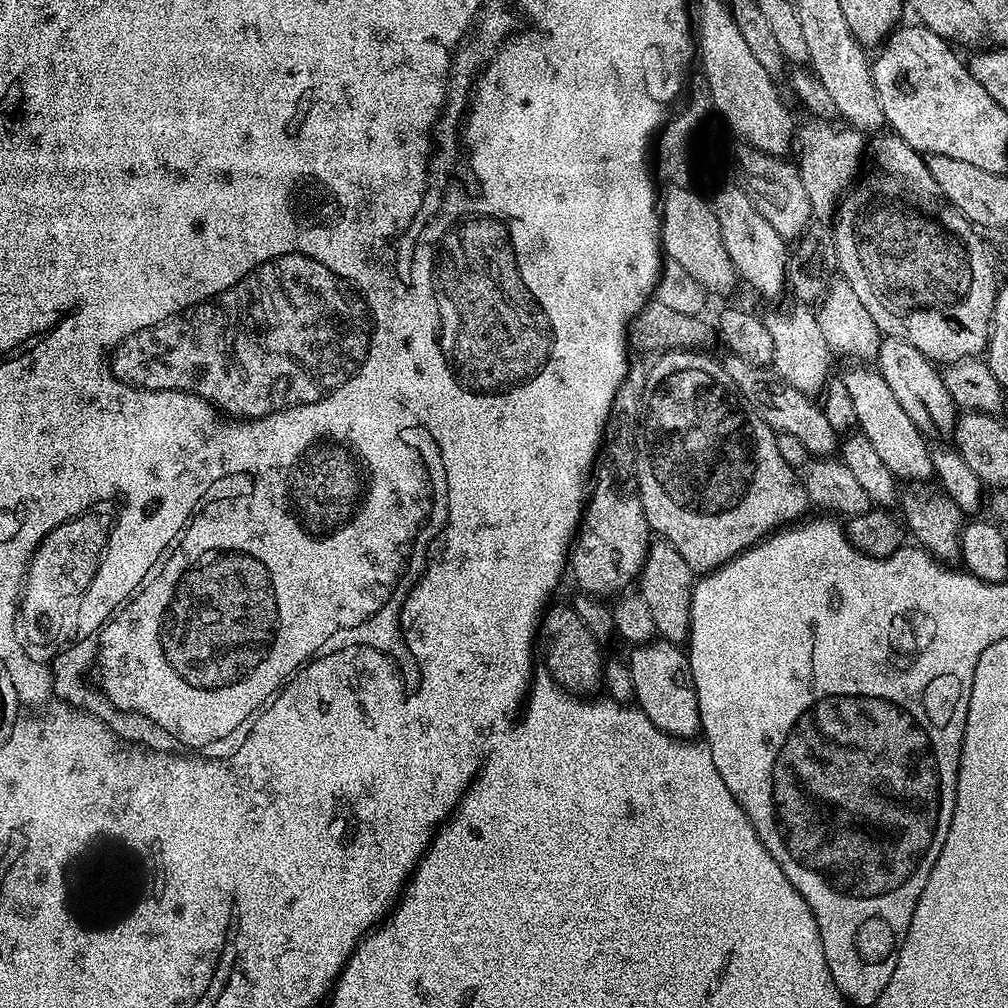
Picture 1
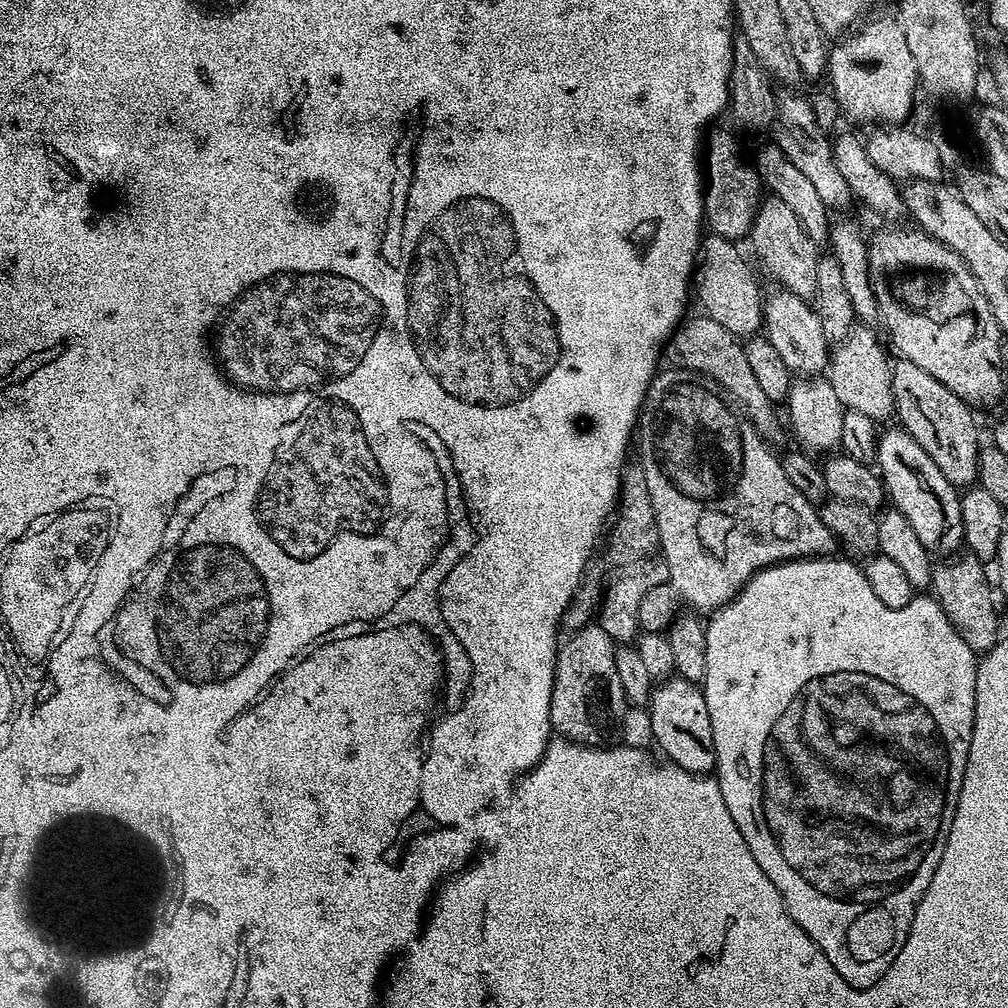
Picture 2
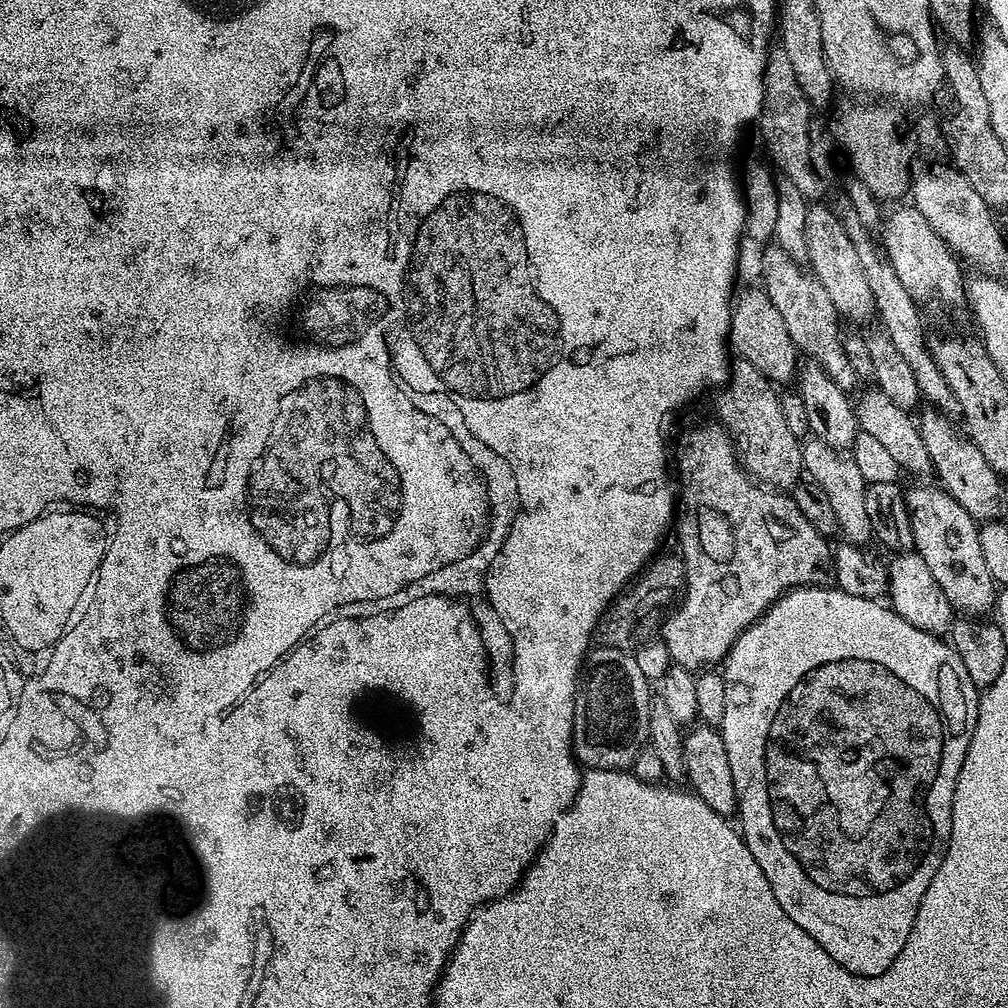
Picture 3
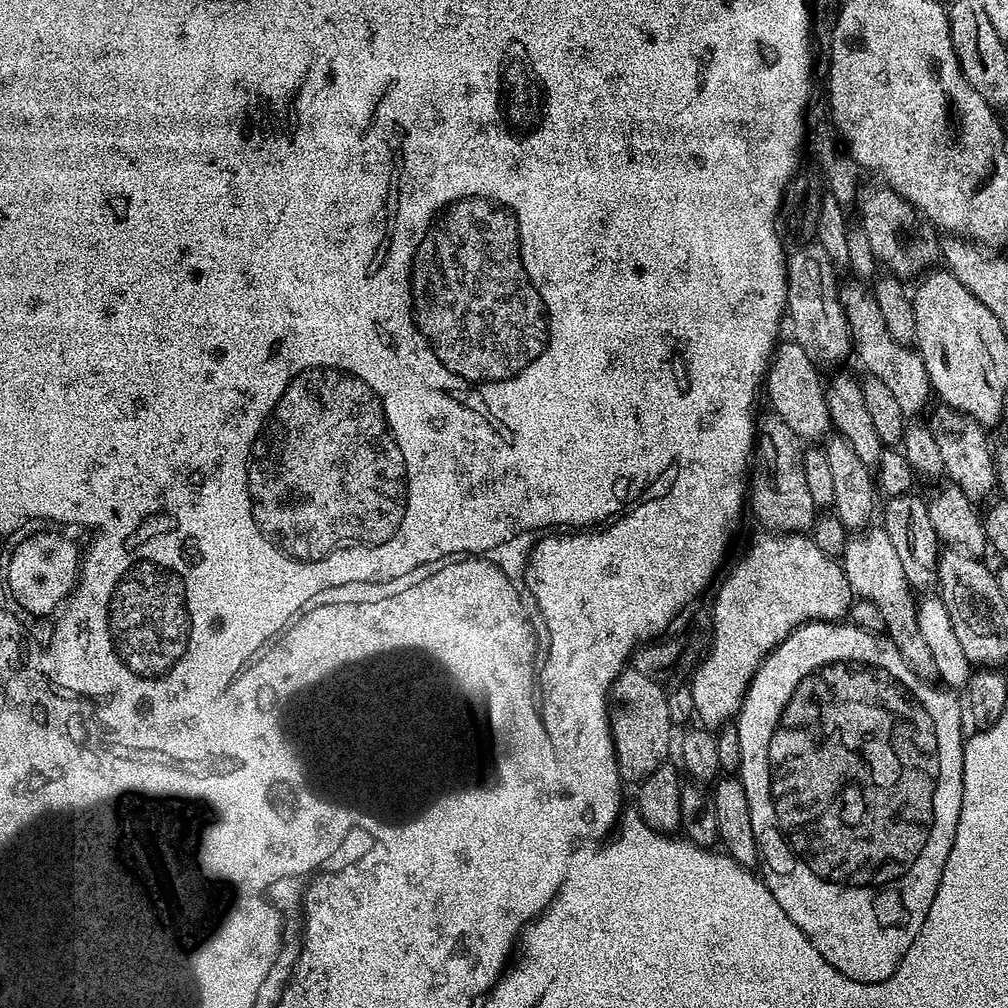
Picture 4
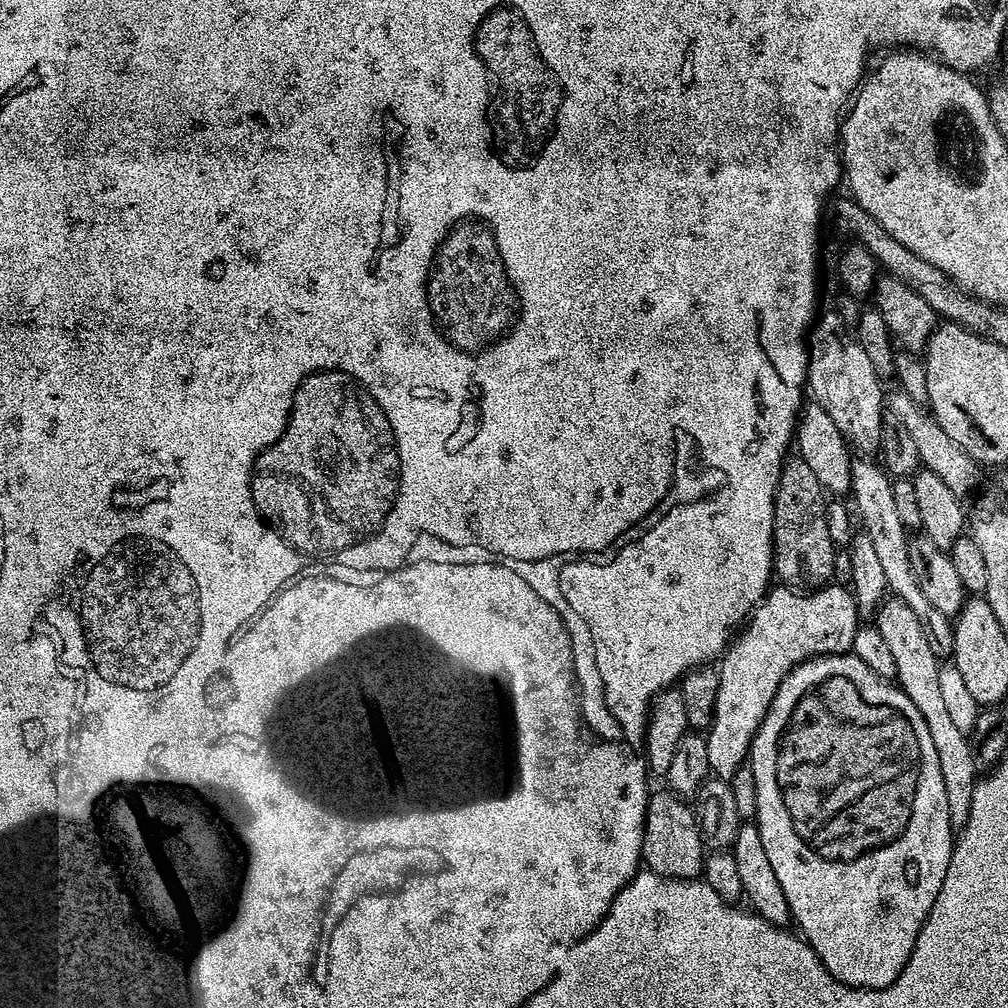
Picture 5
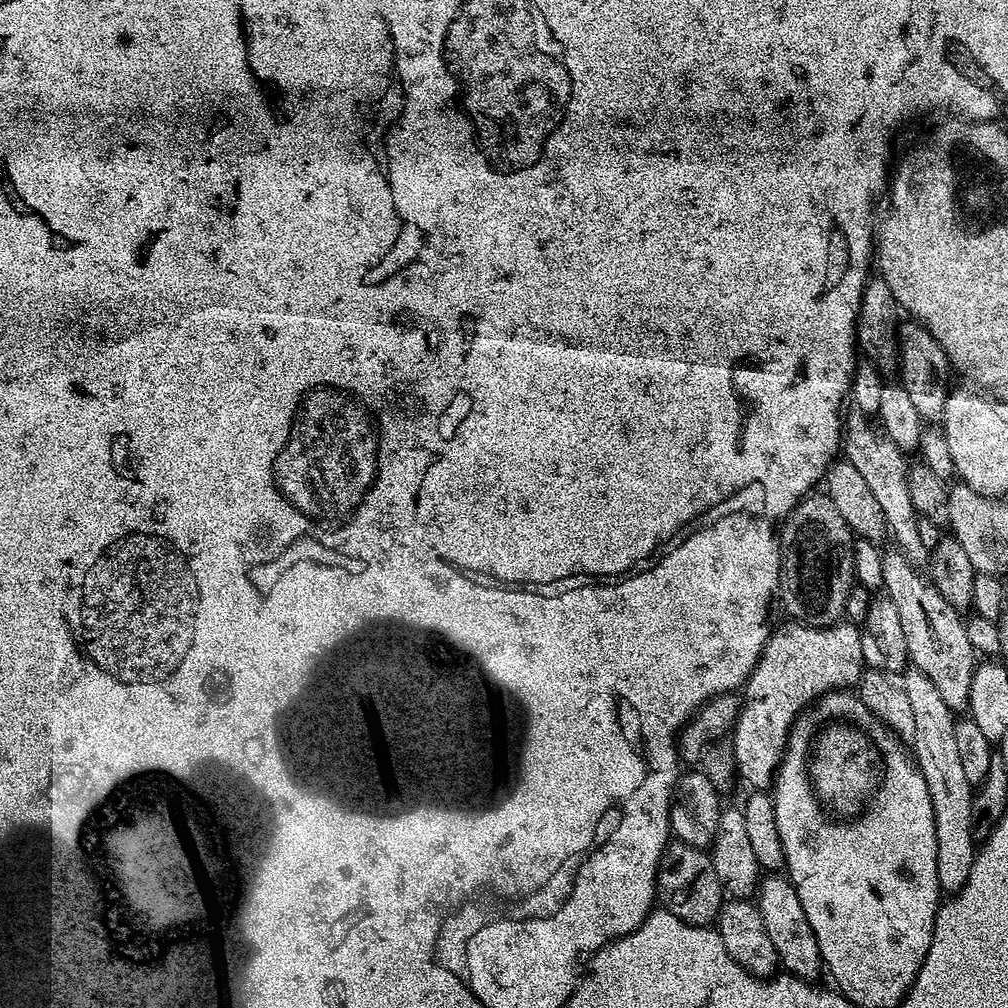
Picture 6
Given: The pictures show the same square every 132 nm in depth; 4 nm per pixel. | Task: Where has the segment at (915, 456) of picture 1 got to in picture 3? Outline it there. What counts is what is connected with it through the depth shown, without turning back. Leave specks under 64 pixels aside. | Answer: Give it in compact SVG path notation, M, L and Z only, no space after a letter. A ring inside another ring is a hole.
M920 484L904 492L913 530L914 551L930 566L930 574L942 586L957 613L968 618L984 618L995 609L998 585L982 559L978 521L970 516L943 487Z

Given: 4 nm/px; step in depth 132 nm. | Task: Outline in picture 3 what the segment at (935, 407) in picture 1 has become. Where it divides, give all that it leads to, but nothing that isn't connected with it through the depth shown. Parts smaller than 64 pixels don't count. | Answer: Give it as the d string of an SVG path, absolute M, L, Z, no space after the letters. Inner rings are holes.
M931 406L925 409L921 416L918 416L918 427L926 444L927 453L931 456L933 471L941 480L939 483L979 523L997 519L1002 511L1001 477L971 440L962 435L958 428L957 430L954 428L949 421L951 419L945 413Z

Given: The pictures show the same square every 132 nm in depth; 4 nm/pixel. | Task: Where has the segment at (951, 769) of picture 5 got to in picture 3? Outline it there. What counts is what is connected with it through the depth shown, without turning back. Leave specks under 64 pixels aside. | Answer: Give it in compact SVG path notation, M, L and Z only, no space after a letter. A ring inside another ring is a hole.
M815 438L803 441L804 472L807 479L814 481L830 497L830 503L834 506L834 514L838 518L840 527L839 535L849 544L857 546L867 545L873 539L870 518L866 514L865 489L866 485L858 465L847 451L826 446L826 442Z

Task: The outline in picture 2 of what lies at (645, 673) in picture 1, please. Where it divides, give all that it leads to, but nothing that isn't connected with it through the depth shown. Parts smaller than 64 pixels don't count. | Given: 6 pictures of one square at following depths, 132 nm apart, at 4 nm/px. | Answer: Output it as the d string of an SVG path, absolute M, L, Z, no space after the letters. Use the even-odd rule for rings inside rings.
M669 678L657 683L652 689L652 698L648 701L650 726L654 726L654 744L665 752L667 759L682 770L693 772L695 776L711 773L716 766L716 751L714 750L714 734L710 726L710 710L706 710L706 698L703 687L699 683L683 678Z

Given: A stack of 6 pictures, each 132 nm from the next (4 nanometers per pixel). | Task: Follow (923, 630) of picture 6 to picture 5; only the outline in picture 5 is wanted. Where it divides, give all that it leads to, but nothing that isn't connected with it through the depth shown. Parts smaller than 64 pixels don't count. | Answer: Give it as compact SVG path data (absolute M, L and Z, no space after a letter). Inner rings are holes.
M856 458L852 462L850 497L852 496L857 510L860 511L860 518L864 522L862 530L867 533L870 542L874 542L874 550L882 565L882 571L886 573L886 582L891 593L904 600L910 606L910 610L914 610L914 614L918 614L937 657L951 657L953 621L936 610L926 600L925 594L922 594L922 588L910 562L910 550L908 549L910 532L905 528L902 517L898 515L896 503L894 503L893 477L876 460L875 462L872 461L872 458Z

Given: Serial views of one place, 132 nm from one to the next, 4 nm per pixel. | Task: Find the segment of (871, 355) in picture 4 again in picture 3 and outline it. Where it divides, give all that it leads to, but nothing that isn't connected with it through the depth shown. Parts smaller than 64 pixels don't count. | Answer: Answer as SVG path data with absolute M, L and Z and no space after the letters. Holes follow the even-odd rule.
M824 202L808 204L806 214L806 246L810 271L816 275L818 282L830 294L830 302L834 302L837 313L845 321L873 319L876 303L870 294L870 282L866 282L866 273L862 270L862 262L858 262L858 254L854 244L846 234L839 215L824 205Z

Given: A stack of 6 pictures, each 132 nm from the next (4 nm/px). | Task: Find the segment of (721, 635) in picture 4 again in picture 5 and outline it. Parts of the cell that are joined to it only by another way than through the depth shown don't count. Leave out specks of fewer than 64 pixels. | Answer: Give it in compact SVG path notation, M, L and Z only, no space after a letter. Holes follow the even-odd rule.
M776 586L765 595L718 660L720 681L716 706L713 710L712 724L706 731L708 766L715 779L731 782L736 769L749 759L752 740L760 729L760 723L766 718L769 708L772 707L772 699L778 686L788 673L796 665L803 664L805 660L813 660L816 656L842 656L851 653L857 627L856 598L847 587L825 586L815 590L797 590L787 586Z

